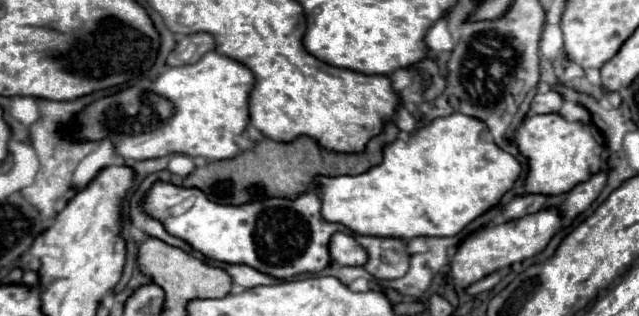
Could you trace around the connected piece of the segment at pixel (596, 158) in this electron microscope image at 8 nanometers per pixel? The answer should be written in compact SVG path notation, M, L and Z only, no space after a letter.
M555 113L529 115L515 133L515 145L529 163L523 185L525 195L561 195L571 191L575 185L587 181L603 169L603 155L607 153L607 147L593 137L589 125L565 121Z

